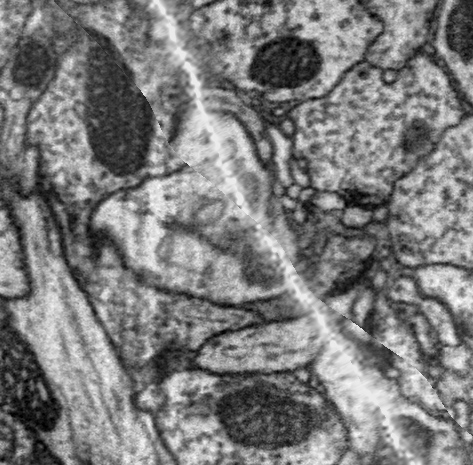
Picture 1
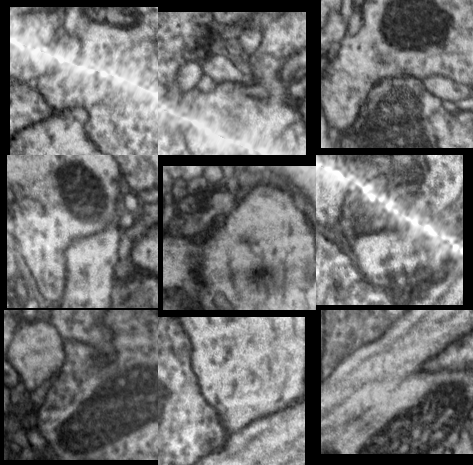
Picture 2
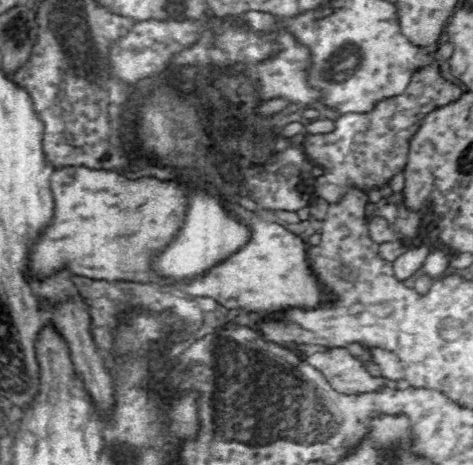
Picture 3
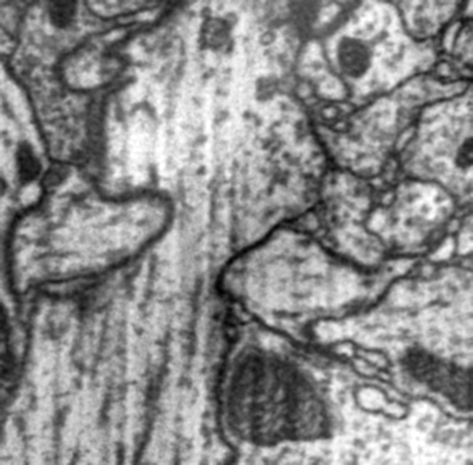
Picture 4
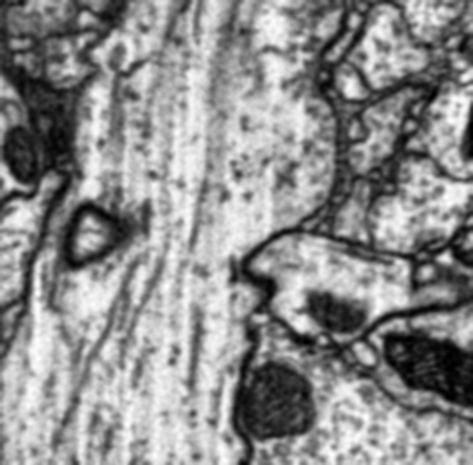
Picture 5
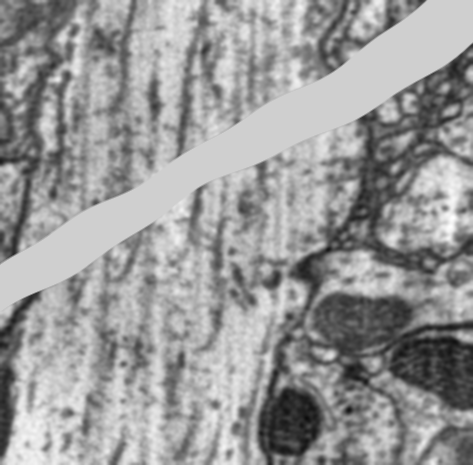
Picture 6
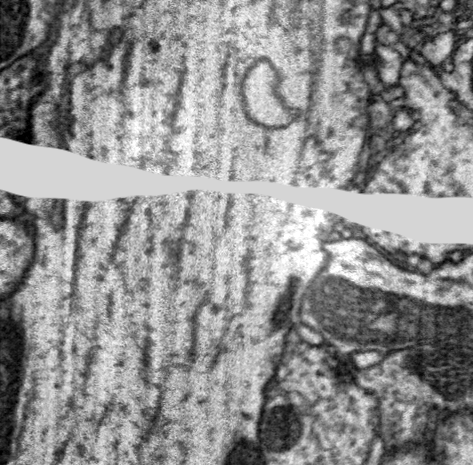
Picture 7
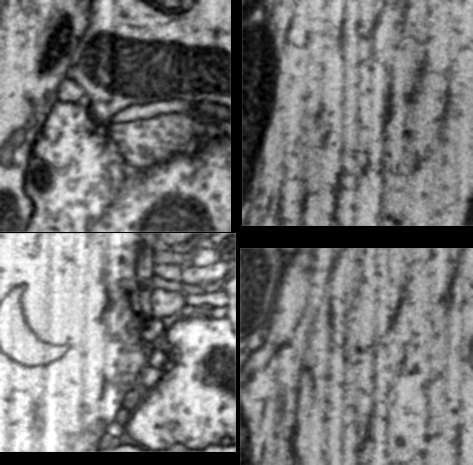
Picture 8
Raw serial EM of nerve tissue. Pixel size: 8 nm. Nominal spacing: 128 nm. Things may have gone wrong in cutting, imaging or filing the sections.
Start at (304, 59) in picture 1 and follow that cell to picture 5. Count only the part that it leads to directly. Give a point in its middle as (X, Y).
(384, 53)

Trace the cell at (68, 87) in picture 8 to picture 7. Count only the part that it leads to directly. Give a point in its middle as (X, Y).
(309, 337)

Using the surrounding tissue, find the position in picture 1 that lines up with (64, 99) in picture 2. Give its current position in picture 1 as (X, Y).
(405, 60)

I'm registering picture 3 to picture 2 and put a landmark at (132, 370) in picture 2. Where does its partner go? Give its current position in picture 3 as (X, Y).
(126, 89)

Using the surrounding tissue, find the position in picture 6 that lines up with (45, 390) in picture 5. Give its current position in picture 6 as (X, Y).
(48, 395)

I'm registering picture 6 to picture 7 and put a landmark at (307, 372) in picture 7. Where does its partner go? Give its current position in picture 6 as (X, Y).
(319, 377)

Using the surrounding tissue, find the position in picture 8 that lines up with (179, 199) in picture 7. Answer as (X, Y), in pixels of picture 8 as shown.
(419, 438)

